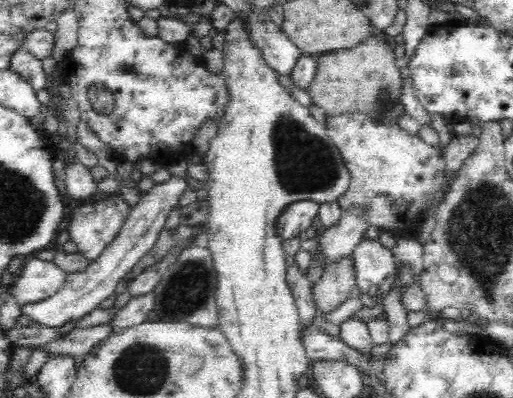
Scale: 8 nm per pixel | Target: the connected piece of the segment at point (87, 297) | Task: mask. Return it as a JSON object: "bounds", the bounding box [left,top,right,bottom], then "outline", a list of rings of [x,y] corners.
{"bounds":[21,175,189,328],"outline":[[[172,175],[169,180],[156,184],[147,193],[141,193],[138,204],[123,222],[119,236],[100,253],[100,256],[95,258],[86,270],[69,273],[64,284],[54,296],[21,306],[23,314],[30,316],[40,324],[60,328],[66,322],[79,319],[96,309],[104,298],[108,298],[114,292],[118,282],[125,278],[132,267],[142,257],[145,257],[151,248],[154,248],[160,234],[165,230],[168,214],[174,210],[185,190],[189,188],[186,178]]]}

